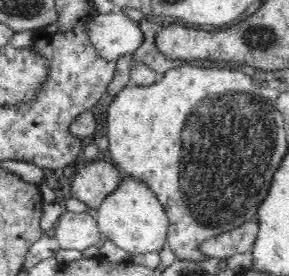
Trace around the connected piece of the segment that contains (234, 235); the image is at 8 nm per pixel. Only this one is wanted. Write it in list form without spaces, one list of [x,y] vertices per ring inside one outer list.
[[[251,219],[241,226],[223,234],[217,234],[201,242],[201,253],[210,257],[228,259],[233,254],[243,254],[252,250],[259,230],[259,221]]]

